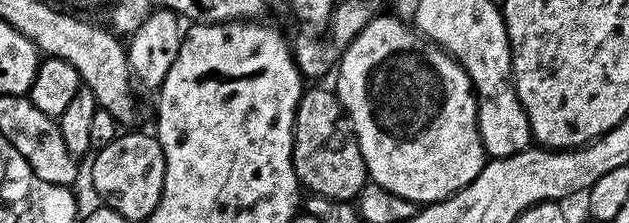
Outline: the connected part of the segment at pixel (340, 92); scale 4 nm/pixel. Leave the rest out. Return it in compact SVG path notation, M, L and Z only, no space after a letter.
M372 16L371 22L349 42L337 62L337 74L339 73L337 96L340 105L343 106L343 112L347 114L351 122L351 128L355 131L355 138L361 147L368 178L374 184L385 187L385 191L393 191L393 195L401 195L401 199L409 199L426 207L433 201L444 201L446 197L452 197L458 189L468 185L482 171L485 154L483 140L479 134L479 107L467 70L459 66L459 62L449 56L444 49L440 49L439 46L427 40L422 33L412 28L408 22L407 25L395 17Z

